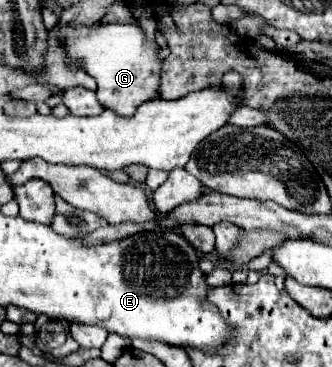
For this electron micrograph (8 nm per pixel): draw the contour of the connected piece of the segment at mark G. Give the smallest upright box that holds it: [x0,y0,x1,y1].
[58,24,164,116]

